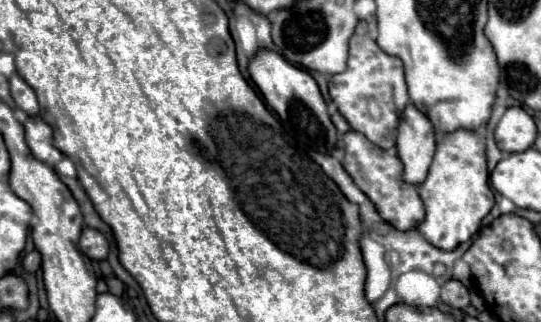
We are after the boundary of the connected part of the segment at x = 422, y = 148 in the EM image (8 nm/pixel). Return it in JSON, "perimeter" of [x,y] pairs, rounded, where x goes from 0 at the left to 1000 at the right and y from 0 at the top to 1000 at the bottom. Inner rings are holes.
{"perimeter":[[[760,317],[738,373],[734,478],[749,516],[745,553],[756,571],[778,571],[789,553],[804,478],[804,404],[797,373]]]}

